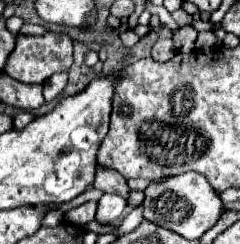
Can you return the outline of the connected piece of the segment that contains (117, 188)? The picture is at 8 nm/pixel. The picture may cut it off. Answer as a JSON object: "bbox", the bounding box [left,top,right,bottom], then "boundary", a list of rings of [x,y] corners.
{"bbox":[93,166,129,198],"boundary":[[[97,166],[97,174],[95,174],[95,182],[93,182],[95,188],[103,190],[103,192],[113,192],[113,194],[119,194],[123,198],[127,198],[129,194],[129,186],[127,186],[127,180],[113,168],[103,168],[103,166]]]}

